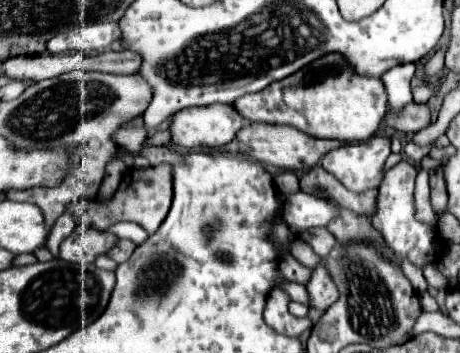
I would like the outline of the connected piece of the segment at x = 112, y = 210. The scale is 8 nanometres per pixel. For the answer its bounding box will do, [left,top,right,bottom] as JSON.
[65,164,173,234]

